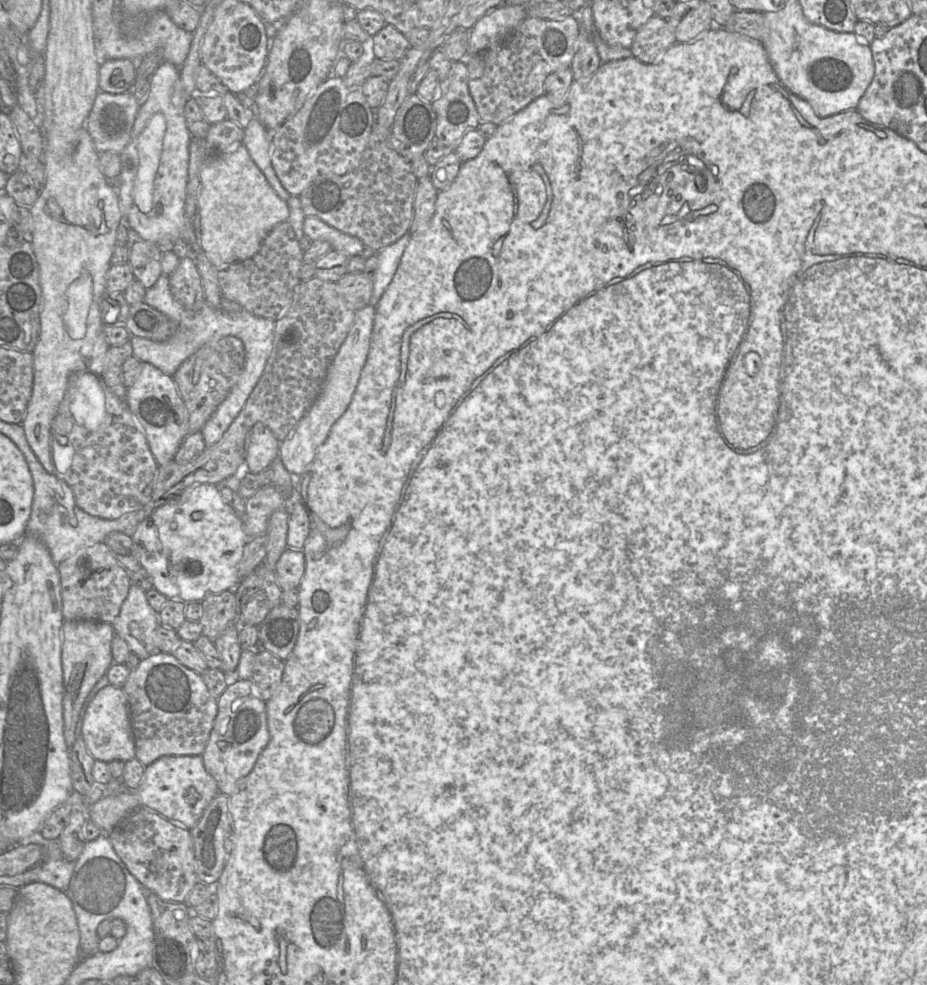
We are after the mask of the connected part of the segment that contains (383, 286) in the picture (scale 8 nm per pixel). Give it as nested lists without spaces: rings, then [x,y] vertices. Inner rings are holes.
[[[407,232],[394,243],[376,250],[378,266],[372,273],[373,291],[369,304],[376,307],[382,295],[390,285],[402,255],[411,240],[411,233]]]

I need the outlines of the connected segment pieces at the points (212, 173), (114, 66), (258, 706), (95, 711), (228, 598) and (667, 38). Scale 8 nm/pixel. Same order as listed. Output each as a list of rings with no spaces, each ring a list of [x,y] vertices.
[[[243,144],[231,151],[205,156],[200,168],[197,209],[201,223],[200,247],[216,268],[254,256],[267,234],[289,217],[286,201],[270,186]]]
[[[104,59],[99,67],[99,90],[112,94],[131,92],[136,79],[136,62],[130,59]]]
[[[230,678],[230,684],[218,698],[218,713],[201,757],[207,772],[215,779],[219,792],[233,795],[240,789],[267,746],[270,734],[264,701],[251,679]]]
[[[108,684],[94,696],[83,718],[82,738],[95,760],[106,763],[113,760],[126,762],[136,757],[129,706],[121,687]]]
[[[225,590],[206,597],[202,602],[203,613],[199,622],[202,633],[212,641],[236,622],[237,605],[235,590]]]
[[[654,15],[638,29],[630,50],[639,61],[653,63],[675,43],[676,37],[668,20]]]

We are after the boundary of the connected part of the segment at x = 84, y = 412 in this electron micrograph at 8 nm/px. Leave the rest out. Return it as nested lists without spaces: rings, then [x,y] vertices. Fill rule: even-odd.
[[[89,372],[75,374],[70,381],[68,408],[79,425],[98,430],[106,416],[101,378]]]

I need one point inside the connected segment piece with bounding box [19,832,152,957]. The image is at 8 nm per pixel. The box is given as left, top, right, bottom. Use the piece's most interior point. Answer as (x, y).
(99, 885)

